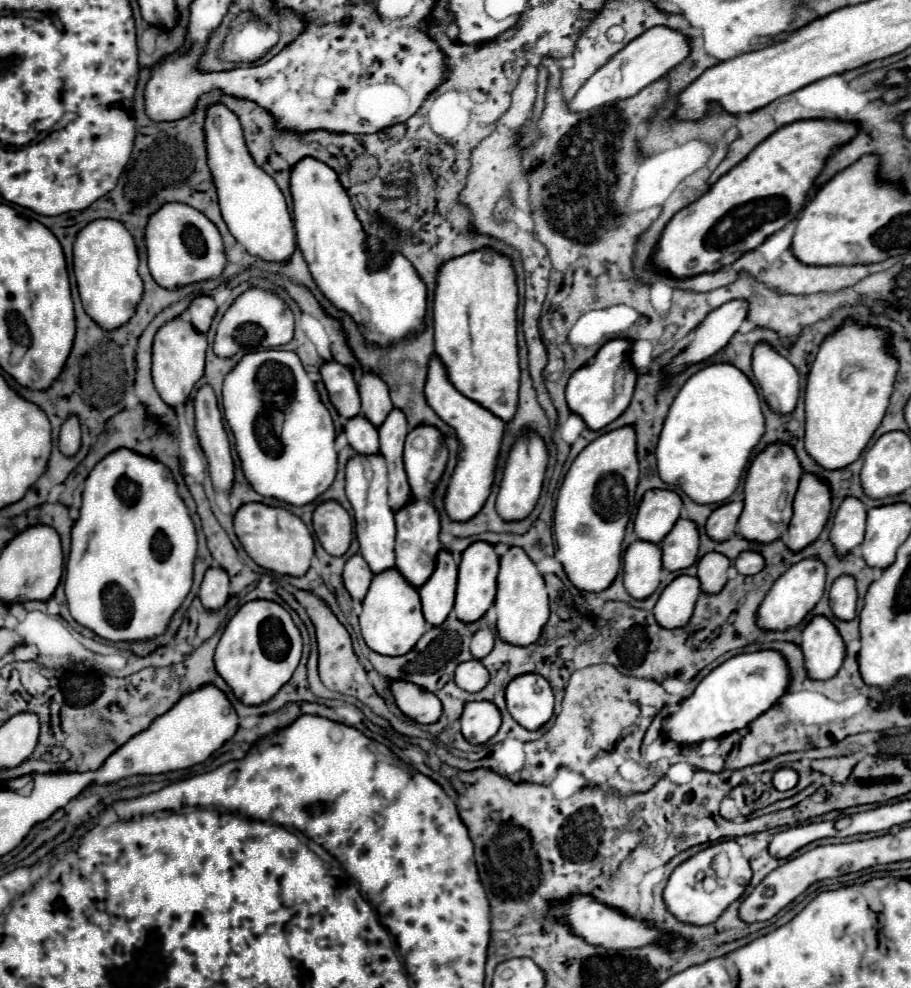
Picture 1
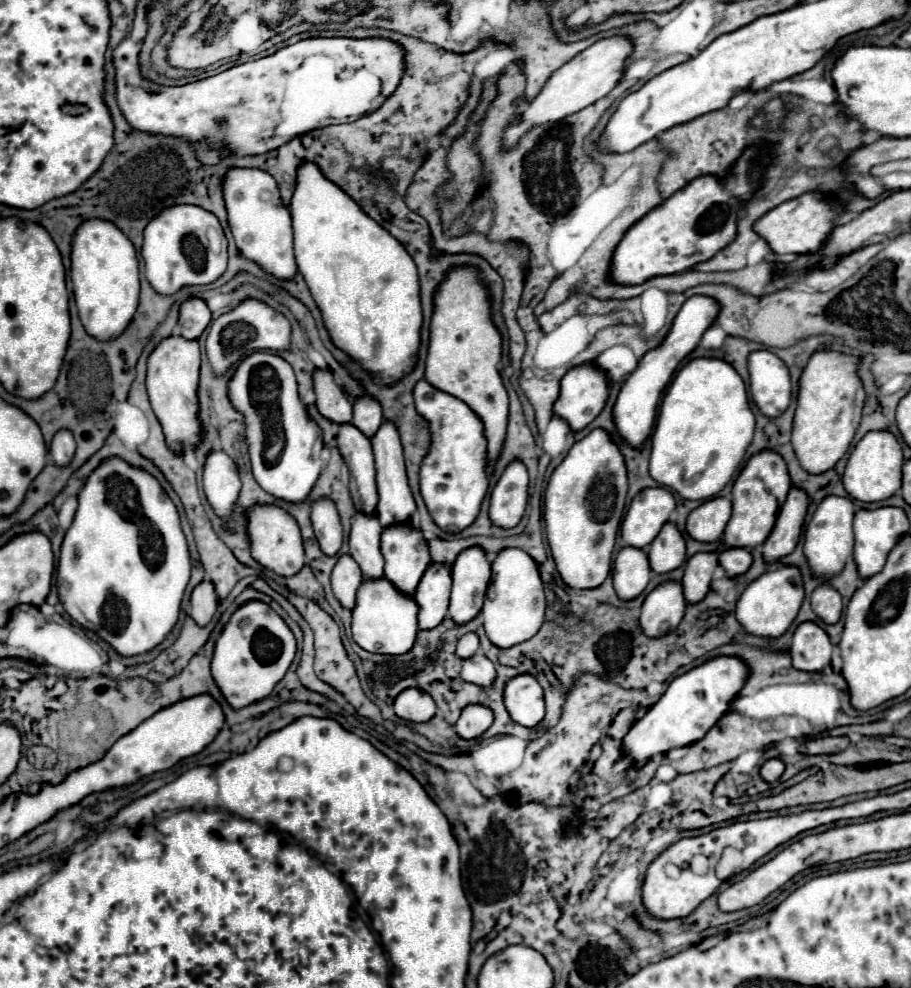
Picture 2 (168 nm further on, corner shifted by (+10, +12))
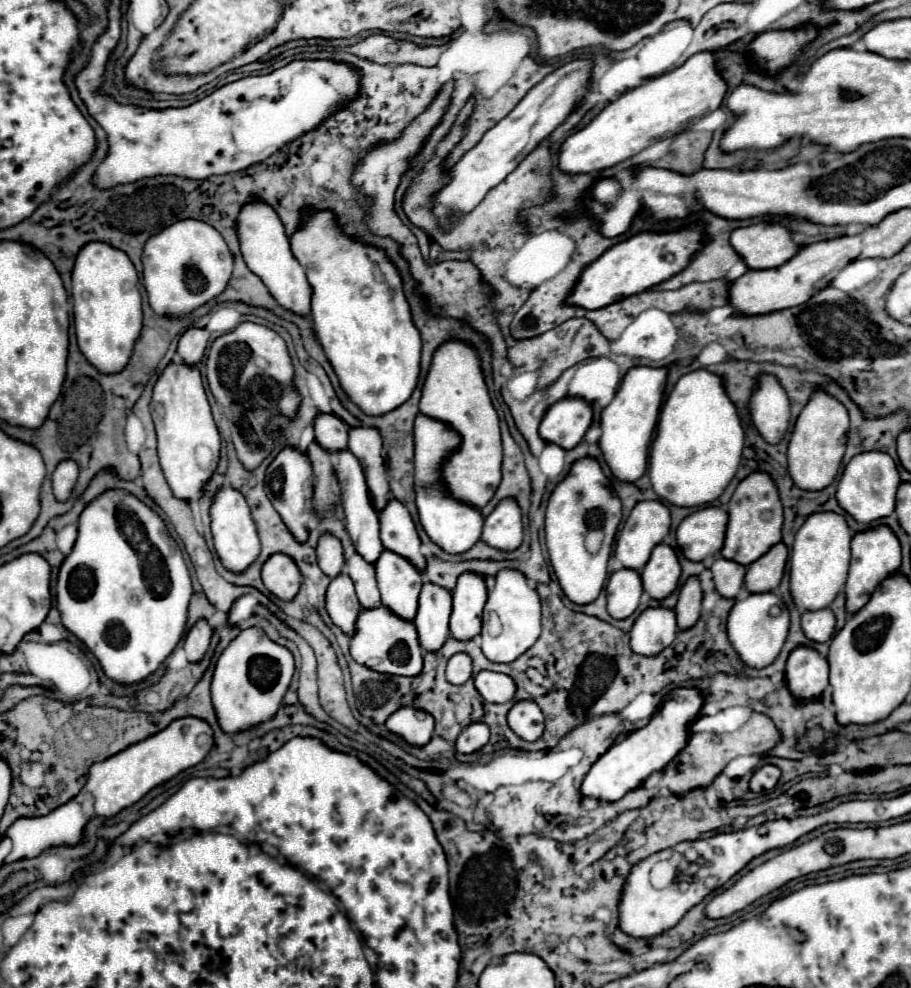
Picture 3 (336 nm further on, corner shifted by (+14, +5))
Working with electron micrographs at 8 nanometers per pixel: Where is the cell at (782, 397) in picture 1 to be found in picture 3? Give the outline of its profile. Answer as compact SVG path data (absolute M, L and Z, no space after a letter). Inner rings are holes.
M774 374L758 376L758 388L754 390L748 408L752 422L762 438L770 444L780 442L788 428L790 402L786 390L778 382L778 378L774 378Z

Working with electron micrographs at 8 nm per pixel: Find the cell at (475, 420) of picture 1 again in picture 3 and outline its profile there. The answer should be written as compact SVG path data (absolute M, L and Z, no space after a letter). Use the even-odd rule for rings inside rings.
M418 414L414 420L414 446L416 446L416 456L414 456L414 486L416 486L416 506L420 514L420 524L430 536L434 544L438 544L442 550L450 554L462 554L470 550L480 540L482 534L482 524L484 518L476 506L458 502L448 494L448 490L442 484L442 464L460 448L460 434L450 428L448 424L430 418L426 414Z

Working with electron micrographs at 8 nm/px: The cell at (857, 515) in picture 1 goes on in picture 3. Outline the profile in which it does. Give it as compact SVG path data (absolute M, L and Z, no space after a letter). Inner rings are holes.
M816 512L806 518L796 534L790 556L790 590L798 606L802 606L804 610L820 610L832 604L836 594L846 584L850 566L850 540L852 530L848 528L842 514Z

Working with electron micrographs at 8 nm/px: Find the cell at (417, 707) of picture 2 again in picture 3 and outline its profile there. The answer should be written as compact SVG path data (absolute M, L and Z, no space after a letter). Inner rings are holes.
M404 706L386 720L386 728L414 746L424 746L434 736L434 718L424 710Z

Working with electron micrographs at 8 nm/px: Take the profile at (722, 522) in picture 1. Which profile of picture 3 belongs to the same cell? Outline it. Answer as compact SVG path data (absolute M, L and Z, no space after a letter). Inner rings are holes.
M706 506L686 516L678 530L676 540L682 554L688 560L704 560L708 554L716 554L722 548L728 514L722 508Z

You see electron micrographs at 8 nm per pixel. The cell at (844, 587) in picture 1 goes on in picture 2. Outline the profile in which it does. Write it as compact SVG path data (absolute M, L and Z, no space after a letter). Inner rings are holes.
M820 585L820 587L812 593L810 601L812 601L812 611L814 611L824 623L828 623L828 625L838 623L838 619L840 619L840 615L842 615L842 597L840 597L840 593L838 593L834 587L830 587L830 585Z

